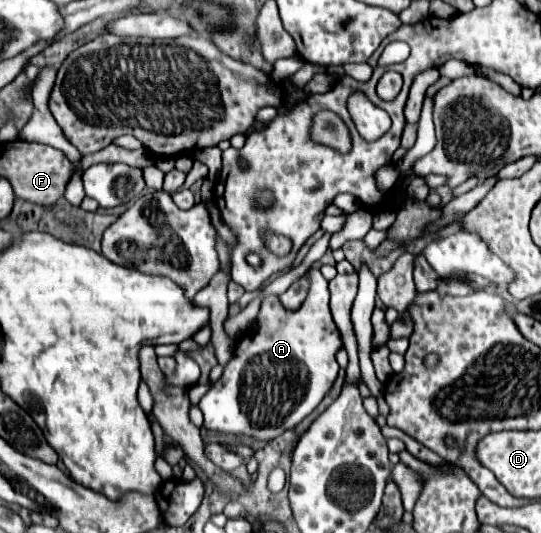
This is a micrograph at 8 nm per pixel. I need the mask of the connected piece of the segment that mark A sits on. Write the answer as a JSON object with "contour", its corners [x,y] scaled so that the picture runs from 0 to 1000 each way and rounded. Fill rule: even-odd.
{"contour":[[[575,503],[567,518],[573,527],[567,563],[553,582],[527,582],[516,567],[516,555],[508,552],[482,559],[475,615],[438,638],[431,672],[416,687],[412,705],[390,720],[383,739],[364,758],[379,777],[379,803],[405,807],[416,814],[460,818],[475,826],[505,826],[527,807],[545,803],[564,780],[571,780],[590,762],[597,743],[608,735],[627,698],[619,664],[627,660],[627,653],[634,653],[634,638],[608,582],[604,525],[586,503]]]}

